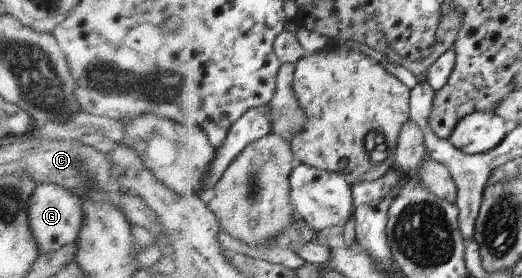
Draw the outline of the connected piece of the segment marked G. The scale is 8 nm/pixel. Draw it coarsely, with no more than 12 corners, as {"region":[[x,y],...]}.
{"region":[[37,184],[28,225],[40,254],[74,244],[81,198]]}

